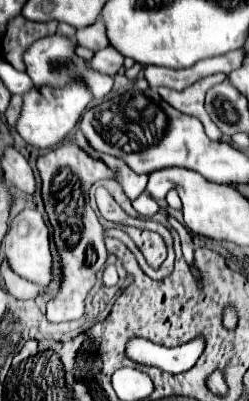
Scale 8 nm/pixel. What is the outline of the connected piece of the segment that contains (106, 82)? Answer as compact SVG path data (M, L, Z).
M51 35L51 37L43 37L39 41L35 41L25 53L23 53L23 63L25 63L25 73L31 77L31 81L35 85L53 85L53 87L59 87L59 85L65 85L67 79L71 77L81 77L87 81L87 85L91 87L93 91L93 97L97 101L101 101L113 87L113 79L111 77L103 77L101 73L95 73L91 69L87 69L85 61L75 57L73 53L75 49L75 41L63 37L63 35Z

